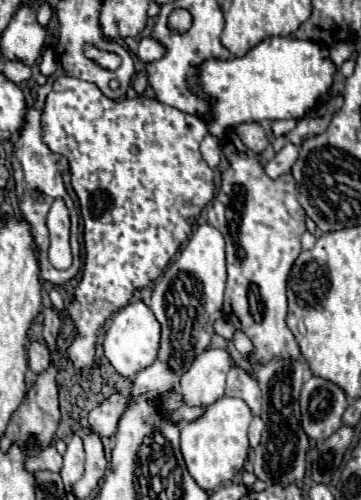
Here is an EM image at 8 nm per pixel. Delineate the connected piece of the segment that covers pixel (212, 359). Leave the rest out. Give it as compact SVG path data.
M207 349L195 359L177 389L189 407L209 407L225 393L225 377L231 369L231 355L225 349Z

